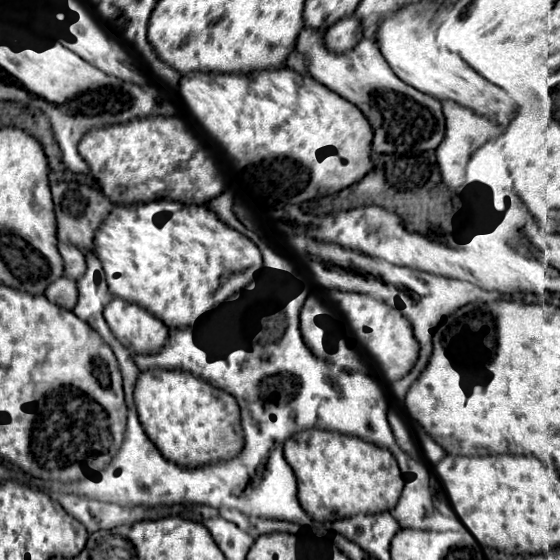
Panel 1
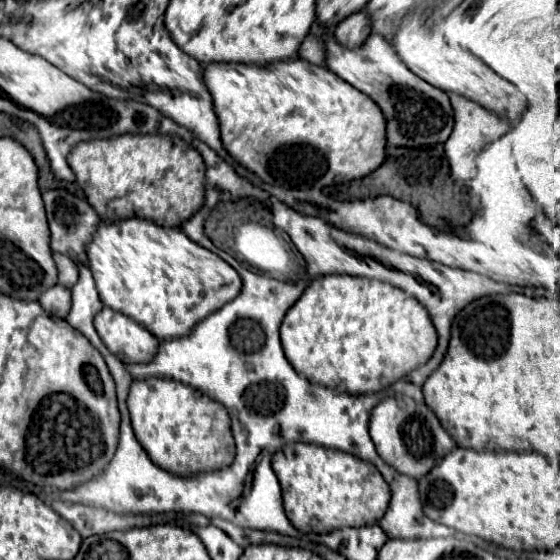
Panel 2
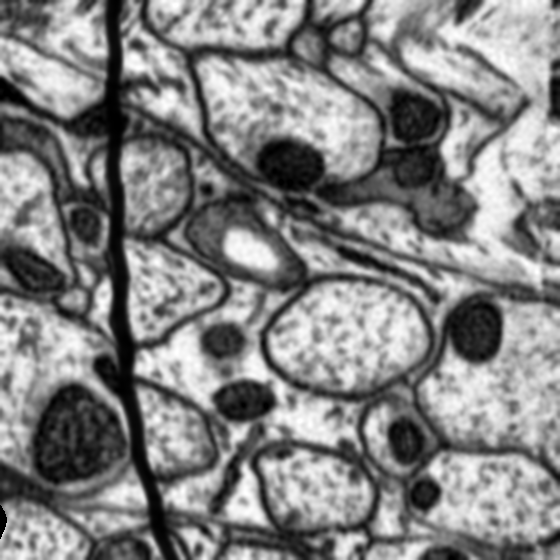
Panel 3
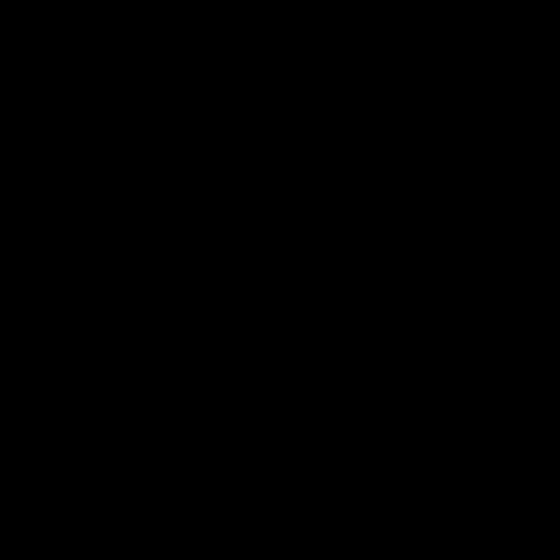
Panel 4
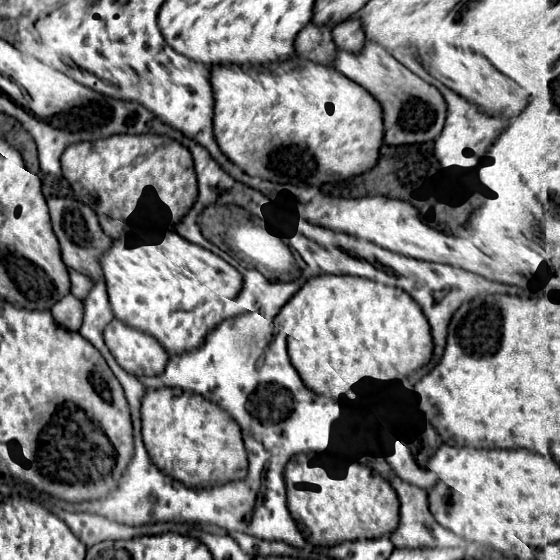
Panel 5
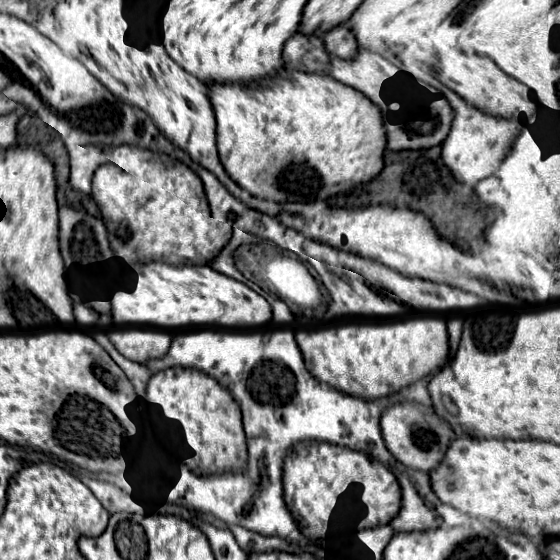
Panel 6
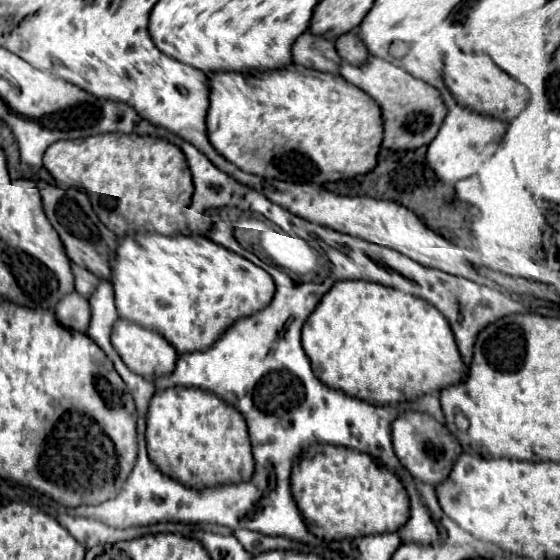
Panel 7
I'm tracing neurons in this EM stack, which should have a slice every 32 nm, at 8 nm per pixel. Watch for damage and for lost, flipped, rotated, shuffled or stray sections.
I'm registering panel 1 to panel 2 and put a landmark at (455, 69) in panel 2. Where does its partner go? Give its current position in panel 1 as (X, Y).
(446, 75)

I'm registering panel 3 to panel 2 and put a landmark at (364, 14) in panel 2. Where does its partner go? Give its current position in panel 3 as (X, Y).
(359, 18)

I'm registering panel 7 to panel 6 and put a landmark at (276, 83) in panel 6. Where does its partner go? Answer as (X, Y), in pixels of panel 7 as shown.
(279, 75)

